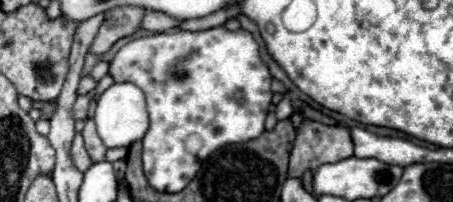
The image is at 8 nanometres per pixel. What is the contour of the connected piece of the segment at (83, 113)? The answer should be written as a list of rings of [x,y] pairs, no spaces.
[[[90,92],[90,94],[86,94],[86,96],[78,96],[78,100],[76,100],[76,104],[74,104],[74,118],[76,120],[86,120],[88,118],[88,102],[90,102],[90,98],[94,98],[96,94],[94,92]]]

